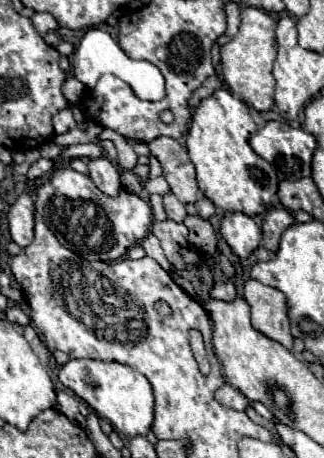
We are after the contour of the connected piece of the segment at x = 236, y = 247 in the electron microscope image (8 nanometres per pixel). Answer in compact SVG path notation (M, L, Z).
M241 211L225 213L219 233L223 235L231 251L241 259L249 257L253 249L261 243L261 229L255 225L255 221L249 215Z

